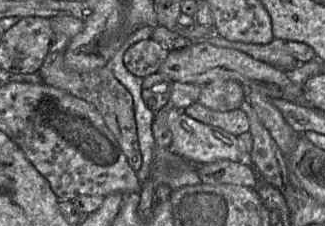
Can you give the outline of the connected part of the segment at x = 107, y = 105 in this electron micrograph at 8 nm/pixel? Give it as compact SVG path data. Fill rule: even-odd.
M56 16L49 19L53 29L53 39L49 52L38 72L43 82L49 86L66 91L95 106L102 115L107 127L119 142L122 151L127 157L128 163L137 172L142 164L142 155L139 148L131 93L106 66L86 73L68 70L64 64L65 53L71 39L83 30L84 22L72 16Z

